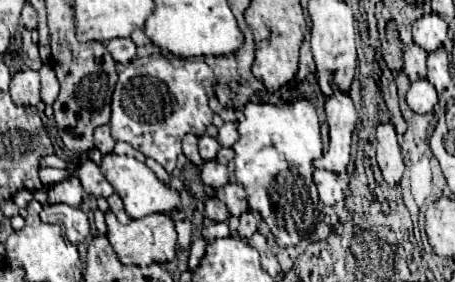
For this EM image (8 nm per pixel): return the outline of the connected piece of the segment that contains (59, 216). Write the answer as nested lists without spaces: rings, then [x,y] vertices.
[[[47,204],[41,212],[43,222],[59,224],[65,228],[65,238],[71,240],[71,244],[81,244],[85,238],[89,238],[89,220],[87,214],[79,208],[71,208],[67,204]]]

